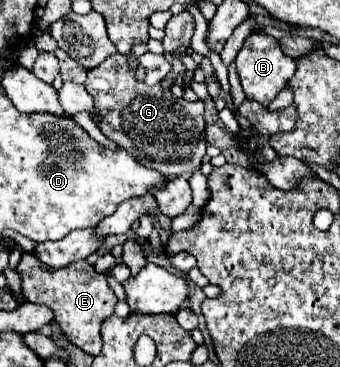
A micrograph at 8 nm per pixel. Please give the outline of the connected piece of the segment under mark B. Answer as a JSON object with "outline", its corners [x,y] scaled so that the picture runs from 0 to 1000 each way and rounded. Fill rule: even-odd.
{"outline":[[[741,87],[718,109],[718,125],[706,131],[694,153],[694,180],[700,180],[700,207],[706,207],[724,267],[753,272],[771,289],[788,289],[871,196],[871,163],[853,153],[835,153],[818,109],[776,87]]]}

